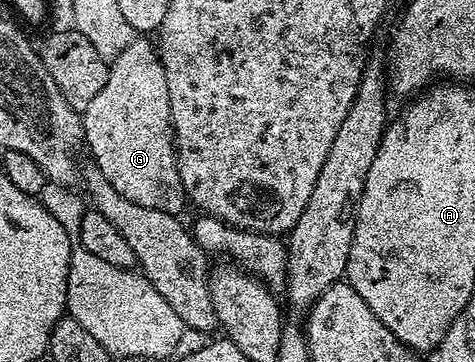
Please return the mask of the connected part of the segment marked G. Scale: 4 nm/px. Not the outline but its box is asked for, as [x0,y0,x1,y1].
[81,36,185,215]

